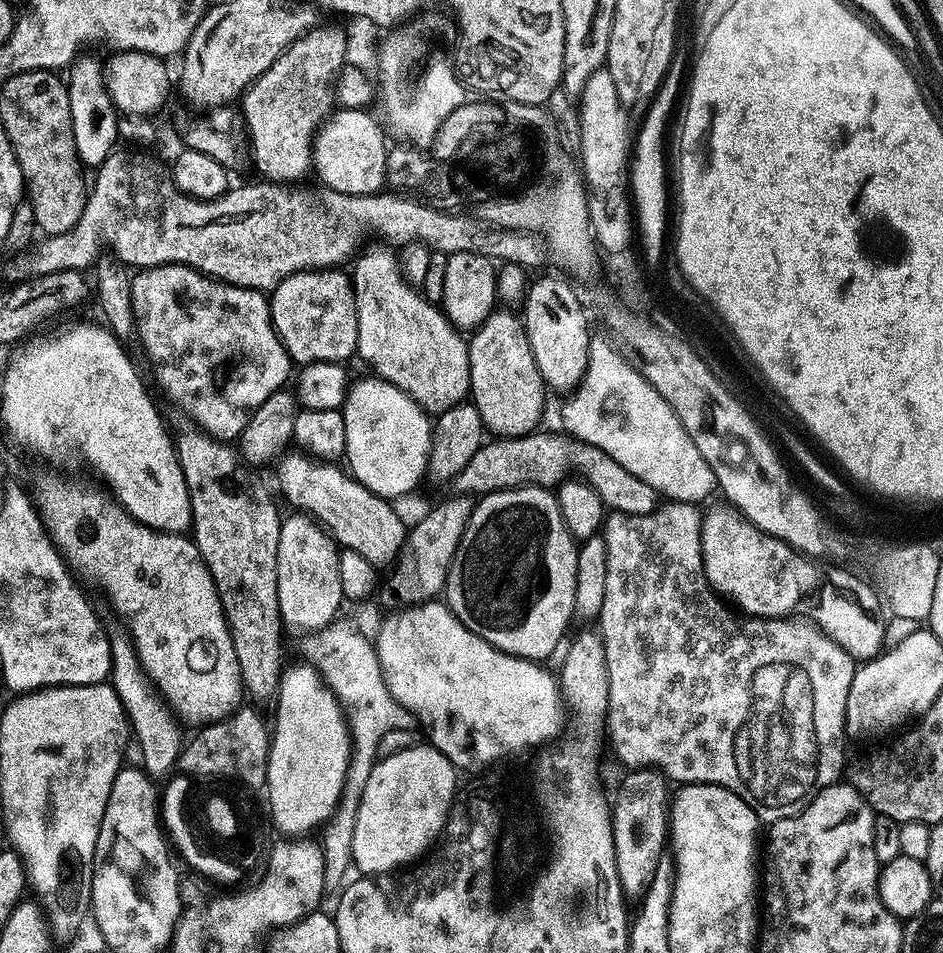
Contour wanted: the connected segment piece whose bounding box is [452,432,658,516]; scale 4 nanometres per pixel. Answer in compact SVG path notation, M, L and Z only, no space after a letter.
M543 432L529 433L527 436L503 437L487 441L481 445L470 462L453 479L452 486L459 495L491 495L504 488L541 487L553 489L566 477L574 456L583 458L583 477L599 494L607 509L623 512L630 516L651 515L657 507L658 494L640 479L634 478L614 458L598 447L589 447L573 437L564 434Z

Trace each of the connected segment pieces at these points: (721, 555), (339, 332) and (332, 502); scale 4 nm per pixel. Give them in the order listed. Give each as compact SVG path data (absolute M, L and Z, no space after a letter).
M723 507L703 513L700 526L704 577L708 579L712 591L752 618L791 617L800 599L811 588L819 586L819 570L788 544L755 528L735 508Z
M309 270L295 272L273 288L270 293L272 309L272 325L280 336L289 358L297 365L321 364L327 360L347 361L348 355L356 352L358 342L358 318L356 317L356 296L352 291L352 283L344 270Z
M307 454L286 455L281 455L278 460L280 462L280 488L284 491L285 498L296 507L293 509L315 518L327 529L337 545L343 546L347 551L362 554L362 558L369 560L373 566L386 564L399 555L406 537L406 525L404 526L399 514L388 505L391 503L387 499L376 496L369 488L363 488L343 467L342 469L336 468L340 466L335 463L317 462Z

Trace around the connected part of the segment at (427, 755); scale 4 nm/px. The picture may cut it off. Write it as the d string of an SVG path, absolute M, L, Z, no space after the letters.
M417 744L399 751L398 754L385 756L373 765L370 778L363 787L354 826L354 841L351 842L353 867L361 875L385 875L413 863L419 859L428 846L443 833L448 813L455 801L456 769L437 748L429 744Z

